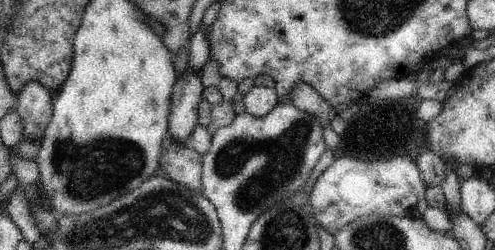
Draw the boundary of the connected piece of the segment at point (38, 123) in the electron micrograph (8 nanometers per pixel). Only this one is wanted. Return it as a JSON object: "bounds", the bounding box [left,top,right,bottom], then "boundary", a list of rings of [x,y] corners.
{"bounds":[16,82,53,142],"boundary":[[[30,82],[18,95],[16,110],[24,124],[22,139],[38,142],[43,139],[53,116],[53,102],[49,89],[38,82]]]}

